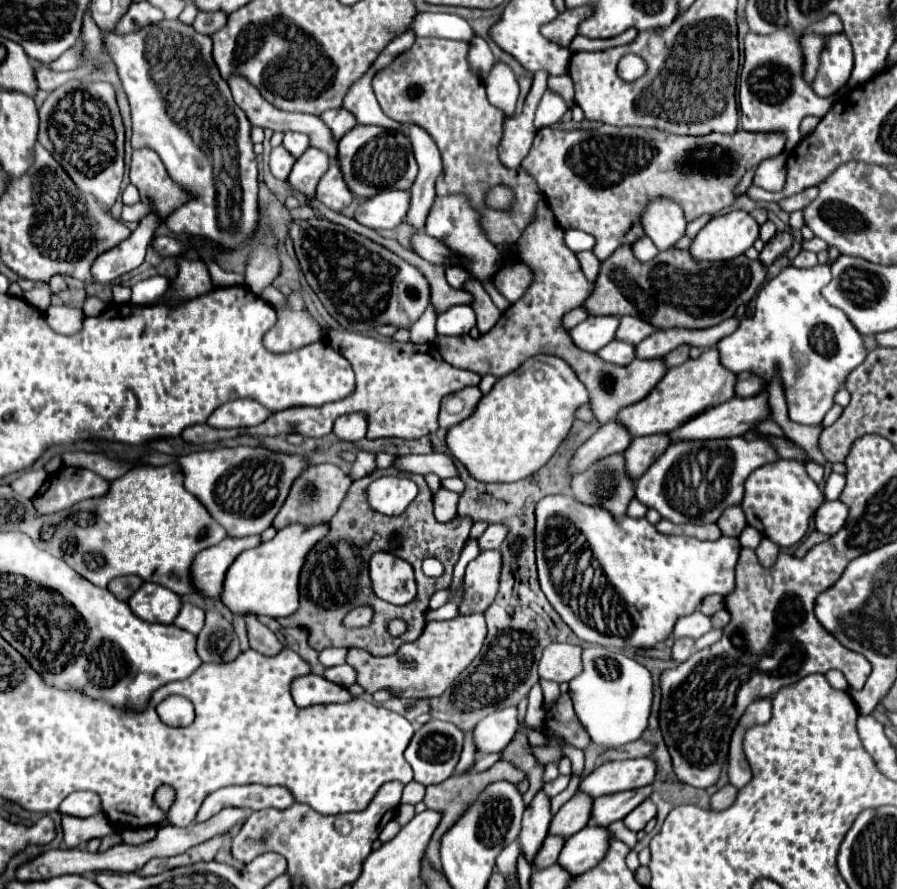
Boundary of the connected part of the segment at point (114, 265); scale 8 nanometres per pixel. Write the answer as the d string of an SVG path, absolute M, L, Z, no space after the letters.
M155 213L145 215L129 239L125 239L123 243L119 243L113 249L101 253L91 265L91 275L93 275L95 283L107 285L113 279L121 277L123 273L137 269L145 259L147 245L153 239L159 223L161 221Z

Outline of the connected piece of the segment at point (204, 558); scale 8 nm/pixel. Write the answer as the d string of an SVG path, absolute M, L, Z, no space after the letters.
M253 535L253 537L241 537L241 539L227 537L221 543L203 549L201 555L193 559L193 565L189 571L195 591L207 597L217 597L221 593L225 571L235 561L235 557L241 551L257 547L257 545L259 545L259 537Z

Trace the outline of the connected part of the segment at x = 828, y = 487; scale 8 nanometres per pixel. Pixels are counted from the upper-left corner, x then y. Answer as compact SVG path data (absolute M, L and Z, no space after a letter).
M833 471L833 473L827 477L827 481L825 481L825 499L827 499L827 501L839 499L843 487L845 487L845 475Z

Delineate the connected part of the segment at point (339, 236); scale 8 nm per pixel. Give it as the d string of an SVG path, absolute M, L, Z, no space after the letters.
M325 217L291 219L289 237L307 283L345 331L367 335L379 325L407 329L431 303L429 279L415 265L343 225Z

